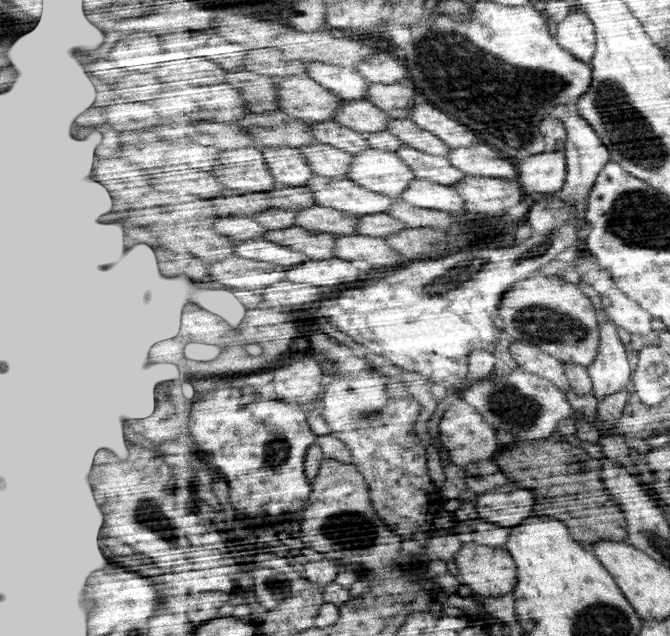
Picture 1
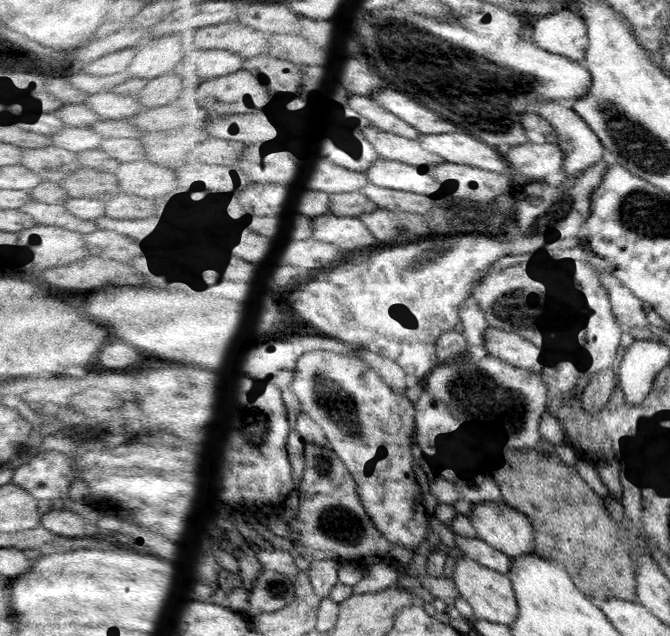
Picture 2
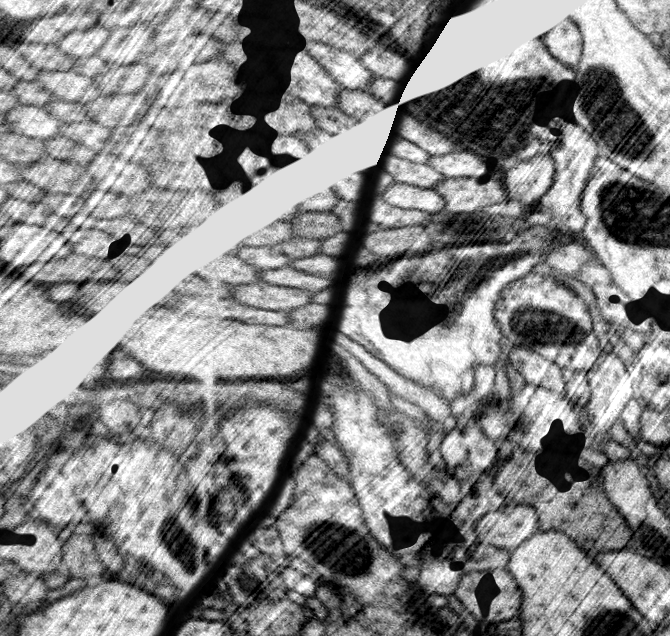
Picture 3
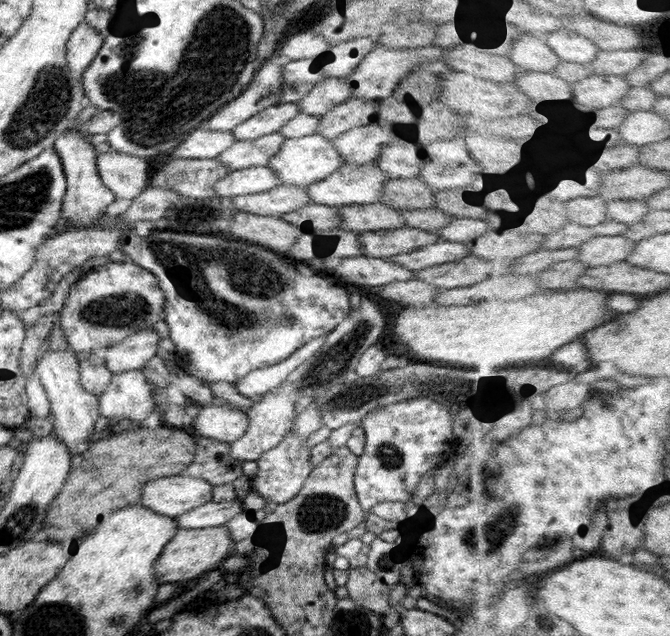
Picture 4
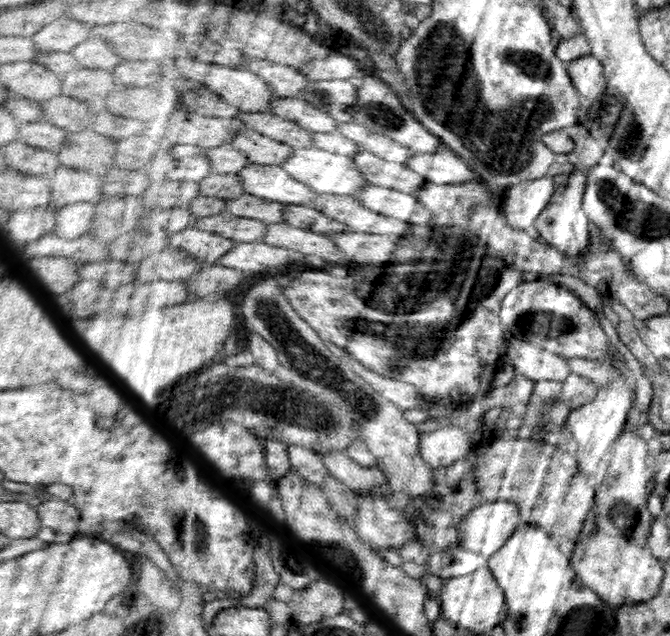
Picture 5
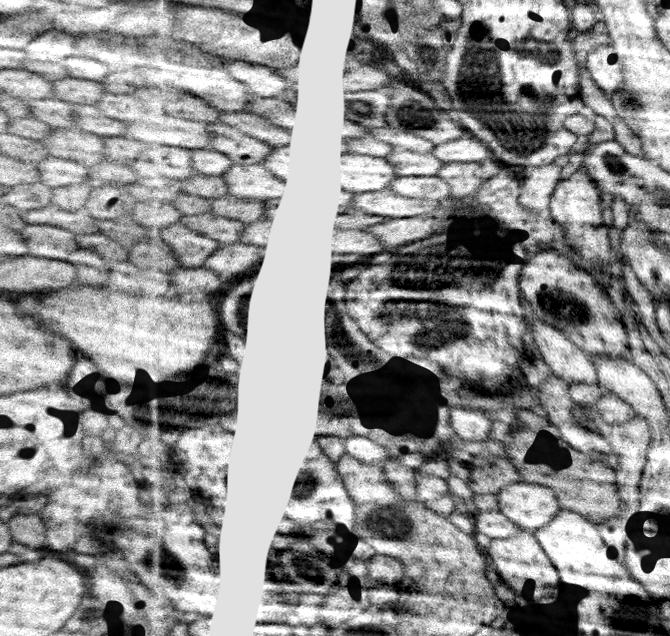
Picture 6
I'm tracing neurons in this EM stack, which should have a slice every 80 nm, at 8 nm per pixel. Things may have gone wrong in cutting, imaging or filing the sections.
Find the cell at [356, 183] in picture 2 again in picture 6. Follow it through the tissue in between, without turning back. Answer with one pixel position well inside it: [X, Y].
[248, 180]

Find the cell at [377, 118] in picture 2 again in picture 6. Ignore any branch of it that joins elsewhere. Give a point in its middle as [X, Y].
[405, 142]

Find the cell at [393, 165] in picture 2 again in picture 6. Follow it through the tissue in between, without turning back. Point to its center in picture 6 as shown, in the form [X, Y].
[429, 188]

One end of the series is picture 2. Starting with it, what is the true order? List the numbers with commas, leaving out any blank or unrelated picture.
2, 1, 3, 4, 5, 6

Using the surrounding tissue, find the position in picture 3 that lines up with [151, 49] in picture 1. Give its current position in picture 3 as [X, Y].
[151, 36]

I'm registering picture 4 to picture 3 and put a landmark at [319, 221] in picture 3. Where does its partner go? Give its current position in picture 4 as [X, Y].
[388, 190]

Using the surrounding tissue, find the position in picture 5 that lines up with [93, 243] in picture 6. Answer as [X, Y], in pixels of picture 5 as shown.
[88, 272]

